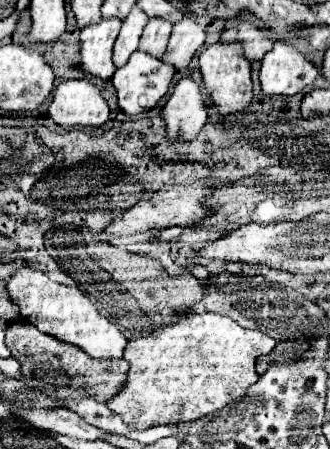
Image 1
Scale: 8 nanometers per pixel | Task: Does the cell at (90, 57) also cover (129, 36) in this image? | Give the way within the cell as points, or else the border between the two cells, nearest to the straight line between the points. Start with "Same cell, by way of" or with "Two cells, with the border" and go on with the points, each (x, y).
Two cells, with the border (116, 69), (115, 63), (112, 59), (112, 55), (117, 36), (119, 35), (122, 26), (122, 21)

